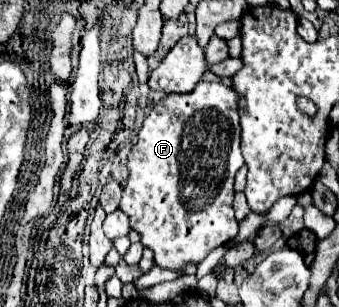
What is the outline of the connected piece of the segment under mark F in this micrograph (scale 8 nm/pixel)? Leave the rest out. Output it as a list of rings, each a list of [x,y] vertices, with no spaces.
[[[201,81],[201,85],[197,85],[197,89],[193,89],[193,93],[187,93],[187,95],[167,95],[165,99],[161,99],[153,111],[145,117],[143,121],[143,127],[137,135],[137,143],[133,145],[133,149],[129,151],[129,157],[127,157],[127,169],[129,169],[129,177],[127,177],[127,185],[123,187],[123,199],[121,199],[121,205],[119,209],[129,215],[129,221],[131,221],[131,229],[139,231],[141,235],[141,243],[143,247],[149,247],[153,253],[155,253],[155,263],[163,269],[171,269],[171,271],[177,271],[179,275],[185,275],[183,269],[193,263],[193,265],[199,265],[213,247],[233,239],[237,235],[237,217],[233,213],[233,195],[235,195],[235,189],[233,189],[233,179],[235,179],[235,173],[241,169],[243,165],[243,155],[241,155],[241,149],[239,149],[239,143],[241,143],[241,125],[239,125],[239,95],[235,93],[235,89],[223,85],[223,83],[207,83],[207,81]]]

